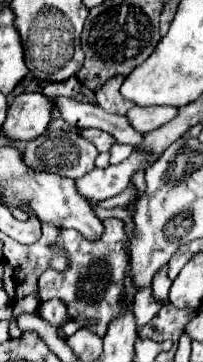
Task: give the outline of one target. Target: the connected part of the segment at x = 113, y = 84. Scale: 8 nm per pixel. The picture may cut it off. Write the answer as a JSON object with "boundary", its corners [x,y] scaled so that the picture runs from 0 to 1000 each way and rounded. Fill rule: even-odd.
{"boundary":[[[547,210],[537,227],[468,254],[488,298],[507,298],[507,304],[527,304],[547,315],[616,315],[655,293],[655,282],[616,276],[596,265],[596,254],[586,254],[606,221],[616,221],[616,210]]]}

